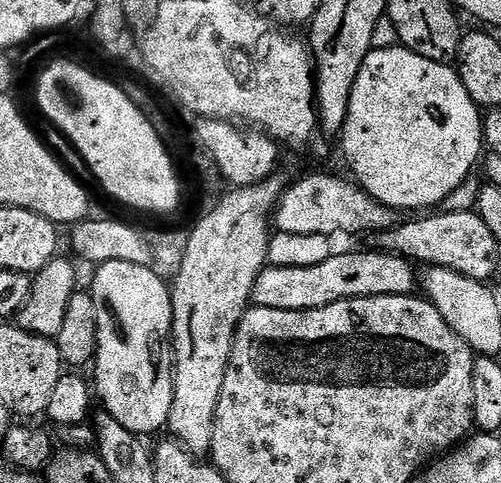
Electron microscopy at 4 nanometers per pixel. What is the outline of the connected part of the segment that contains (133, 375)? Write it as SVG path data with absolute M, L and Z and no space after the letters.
M102 262L95 267L96 283L90 292L98 304L98 348L94 359L96 378L94 394L122 428L141 436L156 434L168 425L170 408L174 404L174 351L172 348L172 291L152 266L125 262Z

